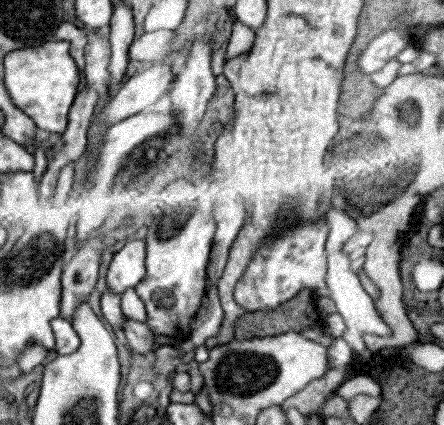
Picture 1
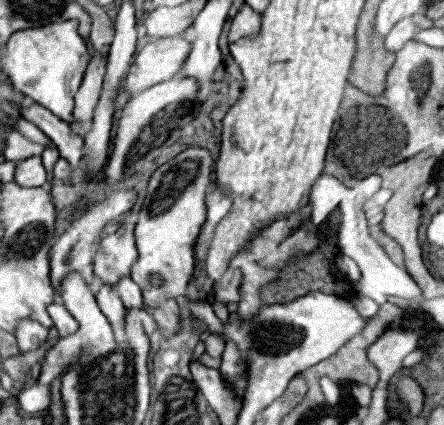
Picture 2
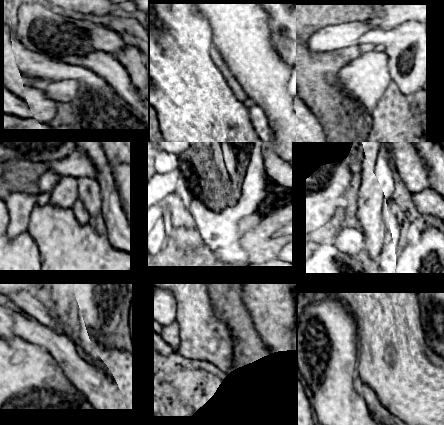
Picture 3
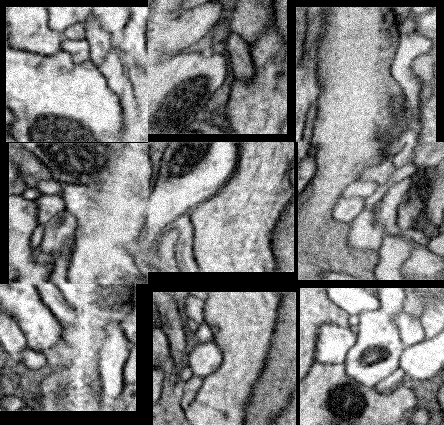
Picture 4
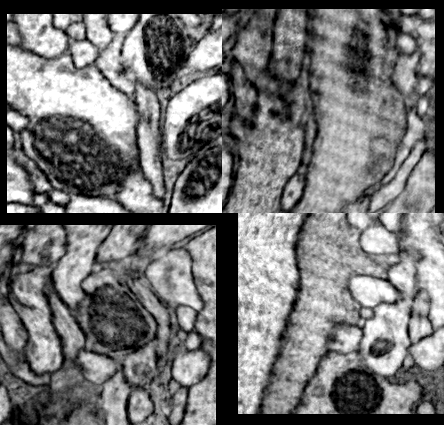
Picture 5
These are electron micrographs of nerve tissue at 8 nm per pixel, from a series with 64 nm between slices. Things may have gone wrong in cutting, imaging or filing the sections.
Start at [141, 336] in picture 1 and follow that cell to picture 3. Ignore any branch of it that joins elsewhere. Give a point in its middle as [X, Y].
[130, 58]

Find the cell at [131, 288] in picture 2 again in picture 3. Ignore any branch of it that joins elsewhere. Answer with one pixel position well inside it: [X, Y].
[103, 39]

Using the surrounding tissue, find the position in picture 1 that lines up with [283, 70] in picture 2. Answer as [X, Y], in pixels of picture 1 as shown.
[276, 98]

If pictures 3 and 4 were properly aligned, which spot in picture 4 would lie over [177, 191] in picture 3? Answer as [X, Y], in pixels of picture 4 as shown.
[394, 188]

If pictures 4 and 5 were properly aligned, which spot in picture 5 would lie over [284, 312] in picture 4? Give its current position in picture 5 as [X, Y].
[294, 300]

